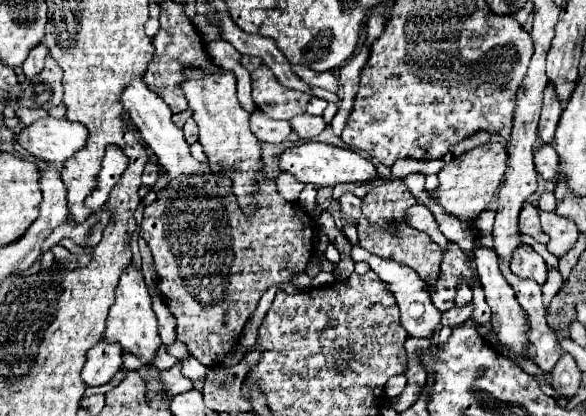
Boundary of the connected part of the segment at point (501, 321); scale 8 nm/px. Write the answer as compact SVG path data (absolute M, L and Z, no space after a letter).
M476 244L474 248L474 264L482 282L482 288L486 292L486 302L492 310L492 328L496 332L496 338L500 344L504 344L508 350L512 350L514 354L526 354L528 350L528 334L526 334L526 320L524 320L524 310L516 300L516 294L512 290L512 286L506 282L506 278L502 276L500 268L498 268L498 256L492 248L486 248L484 244Z

